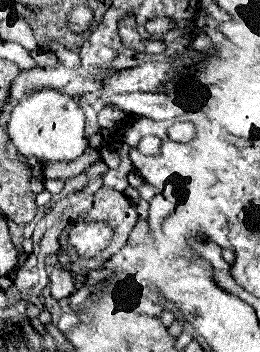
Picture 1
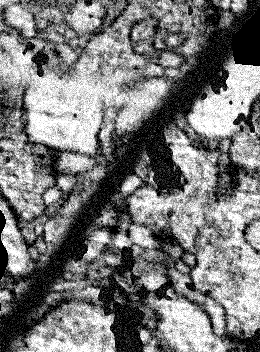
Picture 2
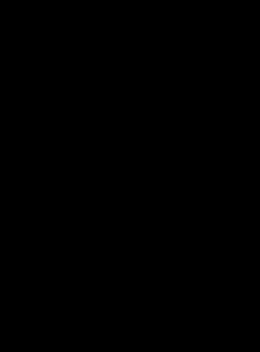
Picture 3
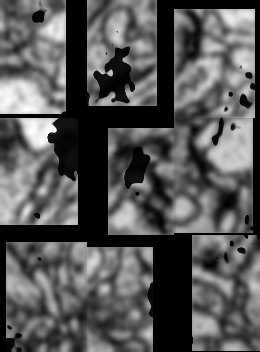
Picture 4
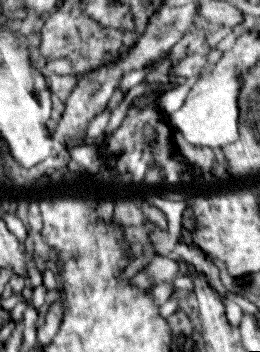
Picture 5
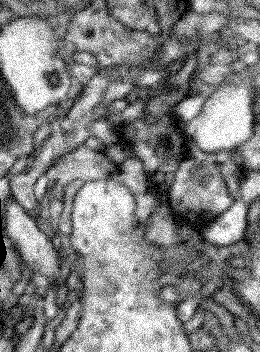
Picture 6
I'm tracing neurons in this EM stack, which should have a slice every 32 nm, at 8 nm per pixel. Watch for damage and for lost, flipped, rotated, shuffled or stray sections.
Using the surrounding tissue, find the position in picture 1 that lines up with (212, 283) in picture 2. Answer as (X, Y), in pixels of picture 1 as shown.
(254, 280)

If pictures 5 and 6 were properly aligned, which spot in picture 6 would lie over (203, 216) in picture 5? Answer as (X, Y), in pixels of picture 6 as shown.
(245, 264)

